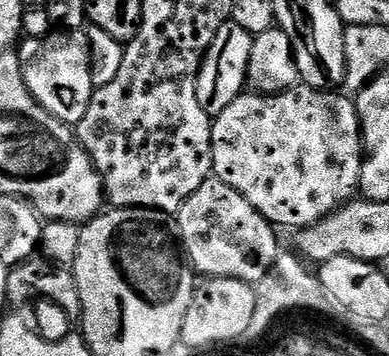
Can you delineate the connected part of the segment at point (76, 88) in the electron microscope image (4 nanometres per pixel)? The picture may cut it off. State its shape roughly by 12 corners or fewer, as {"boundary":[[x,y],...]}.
{"boundary":[[64,31],[19,46],[36,101],[77,125],[94,96],[90,42]]}

